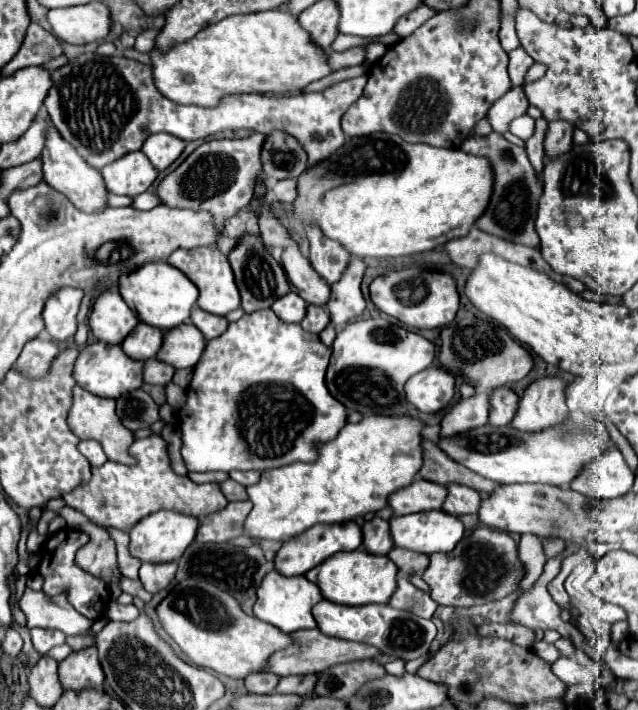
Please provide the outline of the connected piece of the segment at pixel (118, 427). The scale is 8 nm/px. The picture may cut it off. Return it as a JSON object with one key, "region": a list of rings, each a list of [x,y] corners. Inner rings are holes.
{"region":[[[76,386],[74,388],[74,404],[72,404],[70,414],[68,414],[68,426],[80,440],[100,442],[108,460],[120,462],[120,464],[126,464],[126,466],[134,466],[136,460],[128,452],[128,446],[134,442],[134,434],[128,428],[122,426],[120,418],[116,418],[114,408],[116,408],[116,404],[114,404],[112,398],[100,398],[100,396],[94,396],[94,394]]]}

